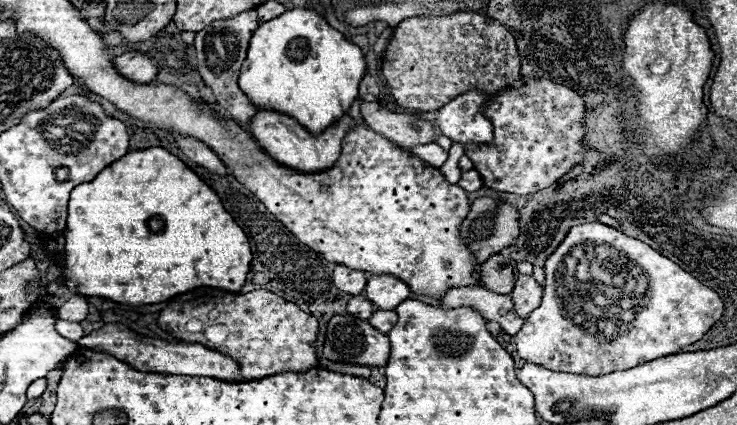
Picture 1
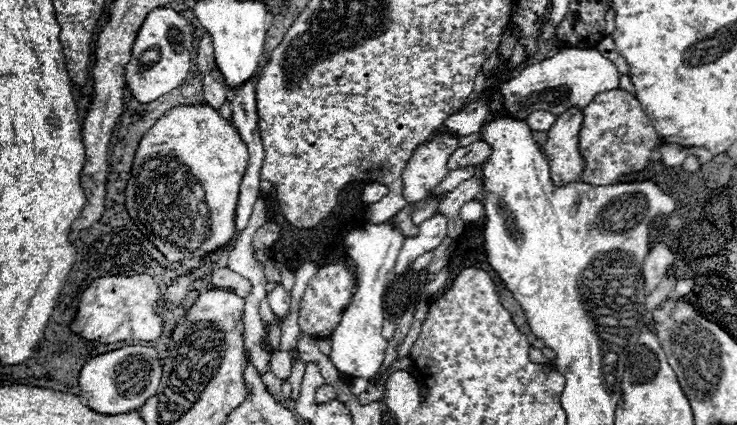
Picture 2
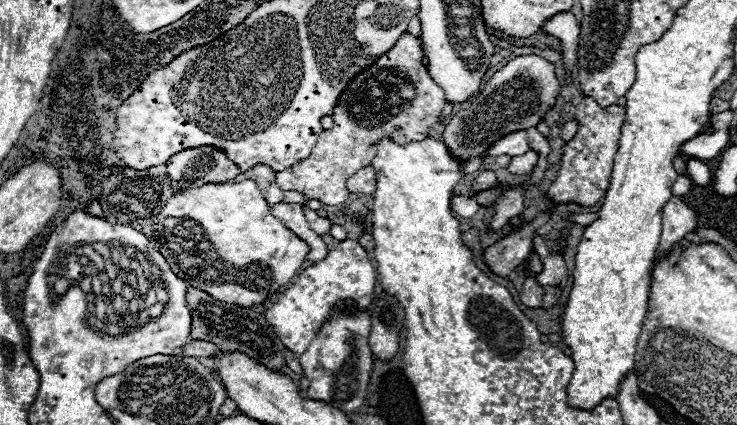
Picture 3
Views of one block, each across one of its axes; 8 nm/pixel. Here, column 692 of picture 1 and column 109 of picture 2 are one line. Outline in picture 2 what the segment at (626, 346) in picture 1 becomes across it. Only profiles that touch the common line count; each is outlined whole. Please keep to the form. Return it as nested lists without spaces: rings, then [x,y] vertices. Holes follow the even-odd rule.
[[[148,274],[96,278],[82,292],[78,316],[70,328],[86,340],[98,340],[102,344],[114,344],[122,340],[156,340],[162,332],[162,318],[154,312],[158,300],[160,290]]]

